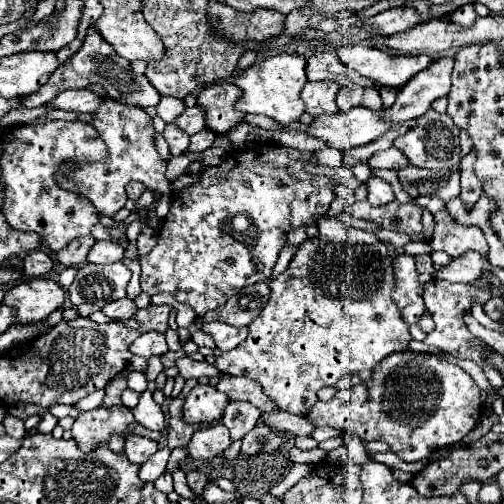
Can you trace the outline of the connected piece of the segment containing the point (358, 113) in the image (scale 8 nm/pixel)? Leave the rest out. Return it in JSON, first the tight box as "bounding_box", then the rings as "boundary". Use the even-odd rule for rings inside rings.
{"bounding_box":[305,108,391,152],"boundary":[[[351,108],[349,112],[315,116],[315,120],[305,130],[305,134],[323,140],[331,148],[345,152],[349,148],[377,140],[389,128],[391,124],[383,122],[381,110],[373,112],[367,108]]]}

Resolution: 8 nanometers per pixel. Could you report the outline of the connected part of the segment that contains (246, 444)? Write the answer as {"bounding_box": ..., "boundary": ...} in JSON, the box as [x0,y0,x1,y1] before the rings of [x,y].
{"bounding_box":[241,424,285,456],"boundary":[[[257,424],[251,432],[247,432],[247,436],[243,436],[241,442],[241,452],[247,456],[273,454],[285,442],[285,436],[279,434],[279,430],[271,430],[265,424]]]}

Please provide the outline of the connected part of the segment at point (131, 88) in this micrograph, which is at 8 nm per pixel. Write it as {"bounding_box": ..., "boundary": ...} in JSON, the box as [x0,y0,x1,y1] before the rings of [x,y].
{"bounding_box":[22,26,161,108],"boundary":[[[91,26],[81,50],[73,58],[69,58],[63,66],[59,66],[53,72],[53,76],[49,78],[49,82],[39,92],[24,97],[22,105],[26,108],[43,106],[43,104],[51,102],[61,90],[85,88],[87,84],[101,84],[107,90],[107,96],[111,100],[127,104],[127,106],[139,106],[139,108],[157,106],[159,98],[161,98],[161,94],[151,86],[151,82],[147,82],[147,78],[137,78],[135,72],[131,70],[131,64],[125,58],[119,58],[115,54],[115,50],[107,42],[103,42],[101,34]]]}

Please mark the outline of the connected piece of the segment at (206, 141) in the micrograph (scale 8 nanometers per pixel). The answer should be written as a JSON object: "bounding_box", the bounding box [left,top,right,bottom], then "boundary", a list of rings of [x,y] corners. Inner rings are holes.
{"bounding_box":[189,130,217,152],"boundary":[[[201,130],[199,134],[191,136],[191,144],[189,144],[189,152],[203,152],[207,148],[213,146],[217,134],[211,132],[211,130]]]}

